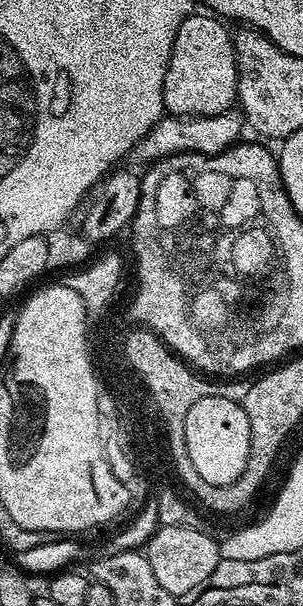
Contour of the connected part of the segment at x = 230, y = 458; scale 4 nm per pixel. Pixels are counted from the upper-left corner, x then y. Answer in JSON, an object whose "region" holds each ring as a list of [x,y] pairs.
{"region":[[[201,398],[201,402],[193,402],[189,414],[185,414],[185,450],[189,450],[189,462],[193,462],[193,470],[213,486],[231,484],[245,470],[250,441],[249,418],[238,400]]]}

